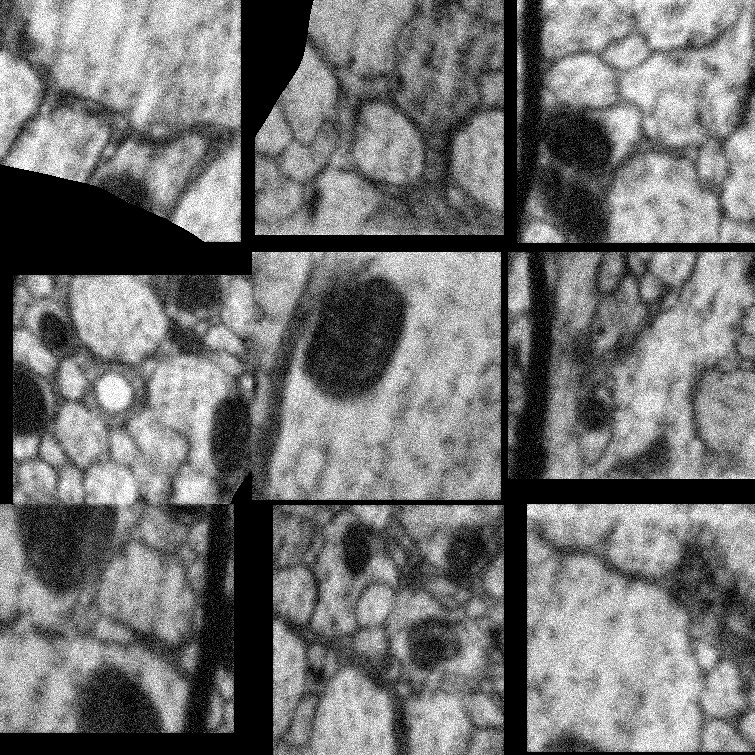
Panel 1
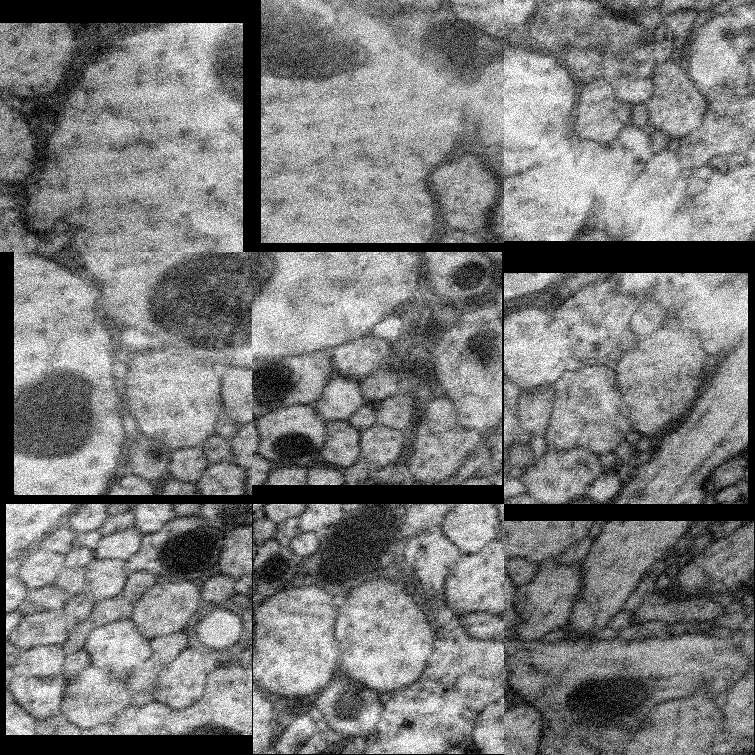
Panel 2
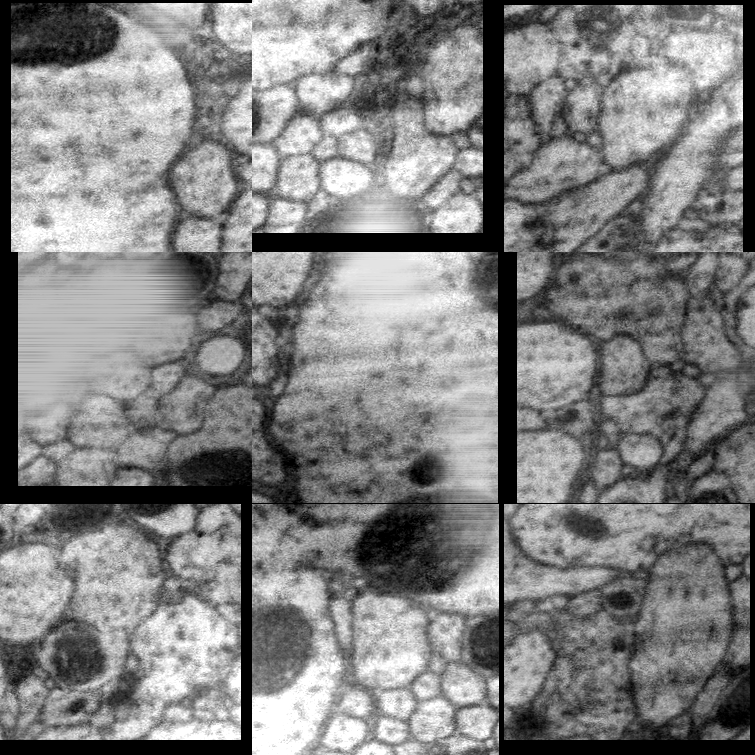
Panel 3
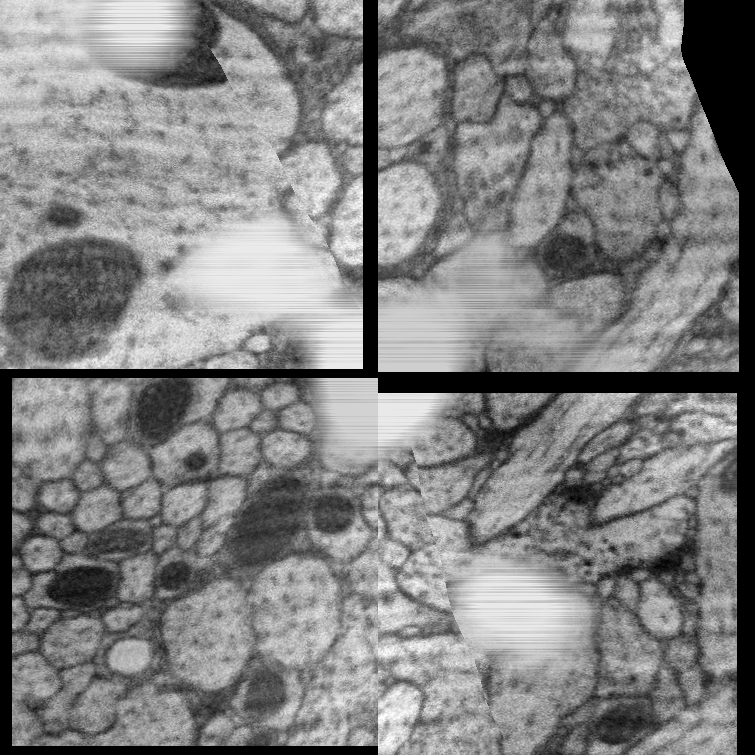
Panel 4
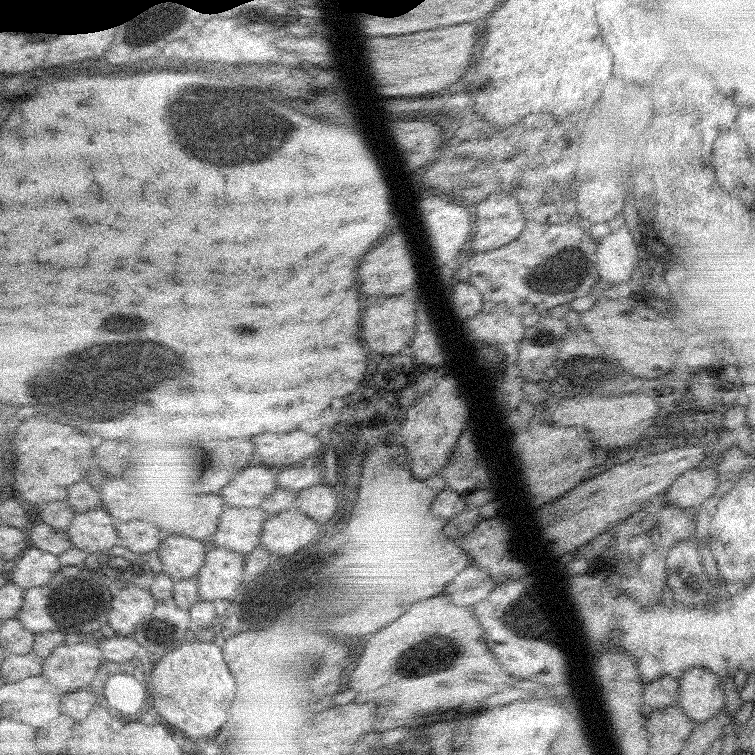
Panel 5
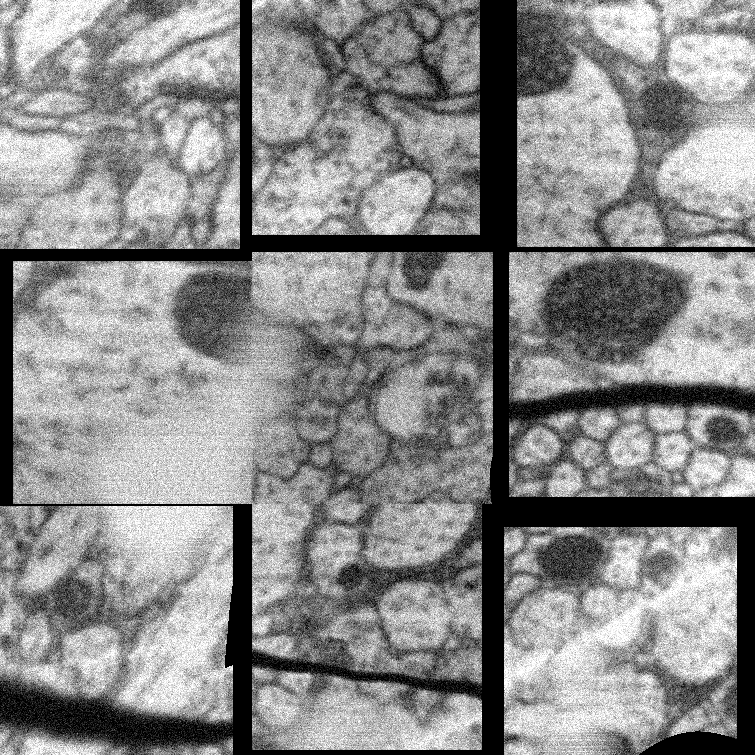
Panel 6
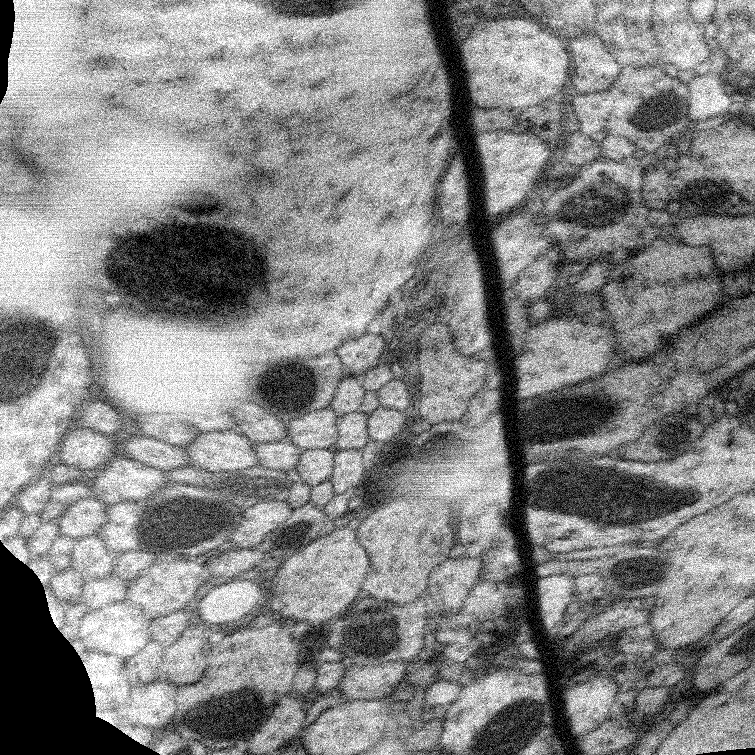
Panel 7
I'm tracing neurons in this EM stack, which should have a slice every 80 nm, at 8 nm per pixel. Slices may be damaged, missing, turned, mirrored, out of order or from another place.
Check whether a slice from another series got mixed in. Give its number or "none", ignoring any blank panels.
none

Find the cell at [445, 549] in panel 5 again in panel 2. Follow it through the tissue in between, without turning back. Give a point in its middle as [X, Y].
[476, 520]

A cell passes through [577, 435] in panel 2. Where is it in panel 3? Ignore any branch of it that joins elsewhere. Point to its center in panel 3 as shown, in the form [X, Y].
[581, 109]

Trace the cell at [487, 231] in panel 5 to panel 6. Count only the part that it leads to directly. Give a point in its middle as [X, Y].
[279, 449]

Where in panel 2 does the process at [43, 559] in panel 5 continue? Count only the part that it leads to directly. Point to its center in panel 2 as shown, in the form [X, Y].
[152, 512]

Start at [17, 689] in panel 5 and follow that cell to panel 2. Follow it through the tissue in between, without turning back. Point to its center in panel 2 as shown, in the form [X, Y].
[118, 646]

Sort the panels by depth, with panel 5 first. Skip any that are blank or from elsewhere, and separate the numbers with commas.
5, 7, 1, 3, 4, 6, 2

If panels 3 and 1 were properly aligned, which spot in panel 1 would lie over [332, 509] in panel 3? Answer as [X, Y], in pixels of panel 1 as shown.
[4, 592]

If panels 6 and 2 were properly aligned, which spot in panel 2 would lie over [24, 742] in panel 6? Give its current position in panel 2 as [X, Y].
[608, 527]

